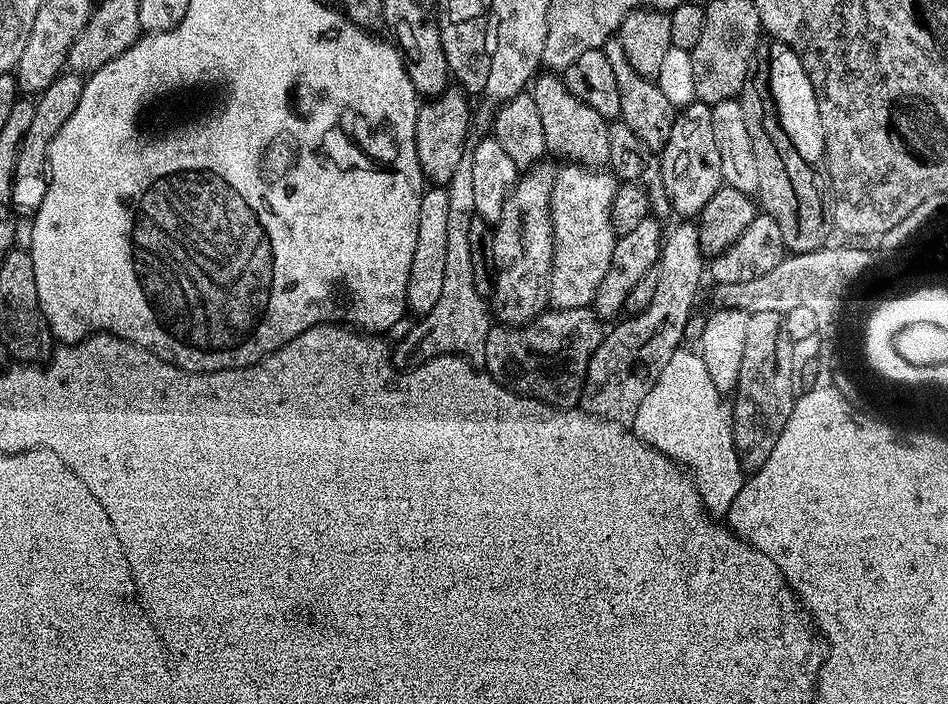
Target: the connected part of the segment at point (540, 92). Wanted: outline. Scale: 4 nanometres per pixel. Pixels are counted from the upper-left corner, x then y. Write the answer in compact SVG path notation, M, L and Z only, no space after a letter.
M540 74L535 77L530 94L534 98L534 103L538 105L542 131L546 133L547 151L553 157L568 156L564 158L585 168L599 169L601 166L607 165L610 154L609 121L604 120L602 114L598 114L598 110L586 106L586 102L582 102L582 98L575 96L564 85L563 79L559 75L544 75L548 76Z

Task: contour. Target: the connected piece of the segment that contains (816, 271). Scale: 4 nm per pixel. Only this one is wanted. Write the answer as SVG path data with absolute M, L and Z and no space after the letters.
M825 246L813 252L798 252L785 255L774 270L762 274L758 278L750 278L750 282L734 282L733 284L716 284L713 287L712 300L716 308L737 308L749 314L753 312L778 312L785 313L794 310L797 306L806 306L814 314L818 321L818 333L826 337L836 329L836 324L842 319L842 307L840 299L848 288L848 283L855 281L868 270L870 256L860 248L831 248Z

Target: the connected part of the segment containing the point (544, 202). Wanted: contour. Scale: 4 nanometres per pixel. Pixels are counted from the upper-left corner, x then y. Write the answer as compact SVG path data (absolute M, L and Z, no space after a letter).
M545 158L539 164L532 165L517 179L508 196L500 223L494 228L494 266L496 275L492 282L490 308L501 325L519 326L529 324L532 319L549 307L548 279L552 269L552 191L556 181L557 165Z

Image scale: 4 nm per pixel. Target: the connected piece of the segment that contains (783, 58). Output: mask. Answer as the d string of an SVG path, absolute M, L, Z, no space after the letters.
M780 41L769 43L768 65L770 66L770 90L774 98L776 113L782 128L790 137L790 142L798 154L810 165L816 166L825 159L825 130L822 128L821 114L818 111L817 94L810 82L810 76L801 59L792 47Z

